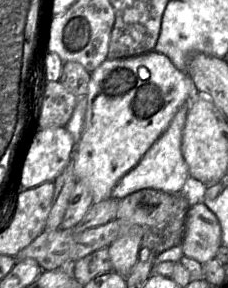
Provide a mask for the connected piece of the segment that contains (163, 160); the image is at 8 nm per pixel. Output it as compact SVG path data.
M184 104L175 114L168 128L155 141L139 163L125 174L115 185L111 198L122 199L143 189L160 190L167 193L180 192L190 176L181 151L182 132L189 104Z

